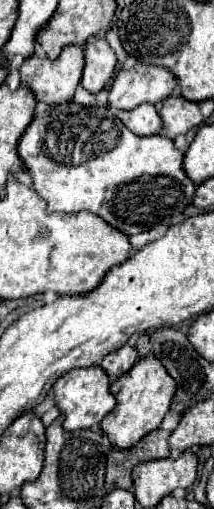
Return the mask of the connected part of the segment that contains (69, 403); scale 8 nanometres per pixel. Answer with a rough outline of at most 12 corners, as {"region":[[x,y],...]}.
{"region":[[102,366],[54,384],[64,430],[100,424],[116,406]]}

